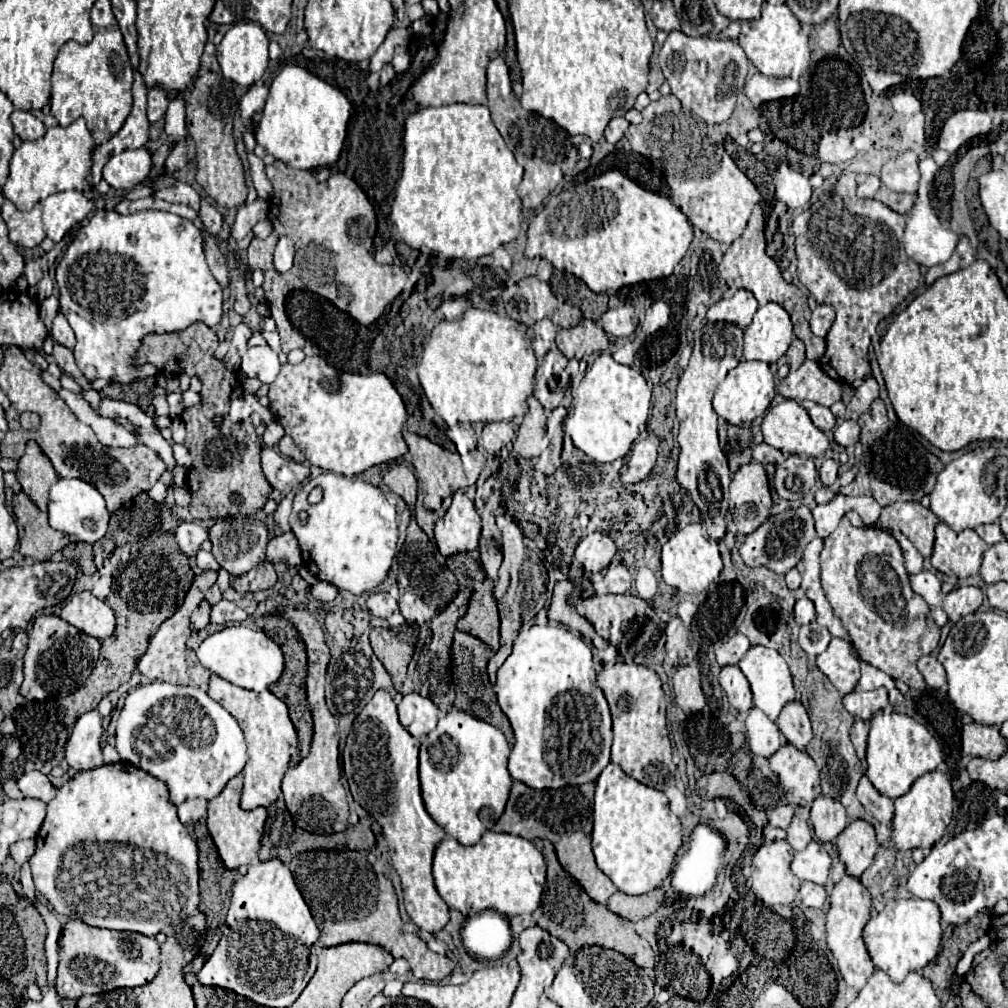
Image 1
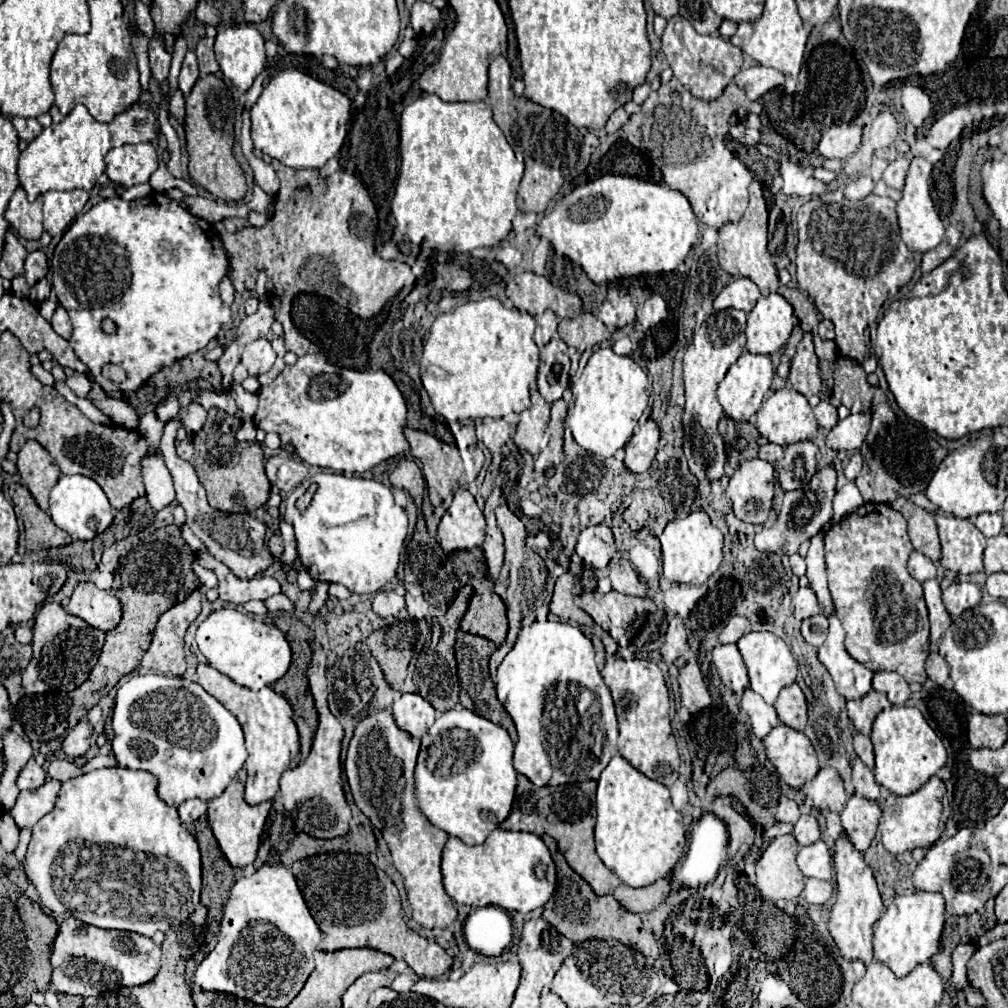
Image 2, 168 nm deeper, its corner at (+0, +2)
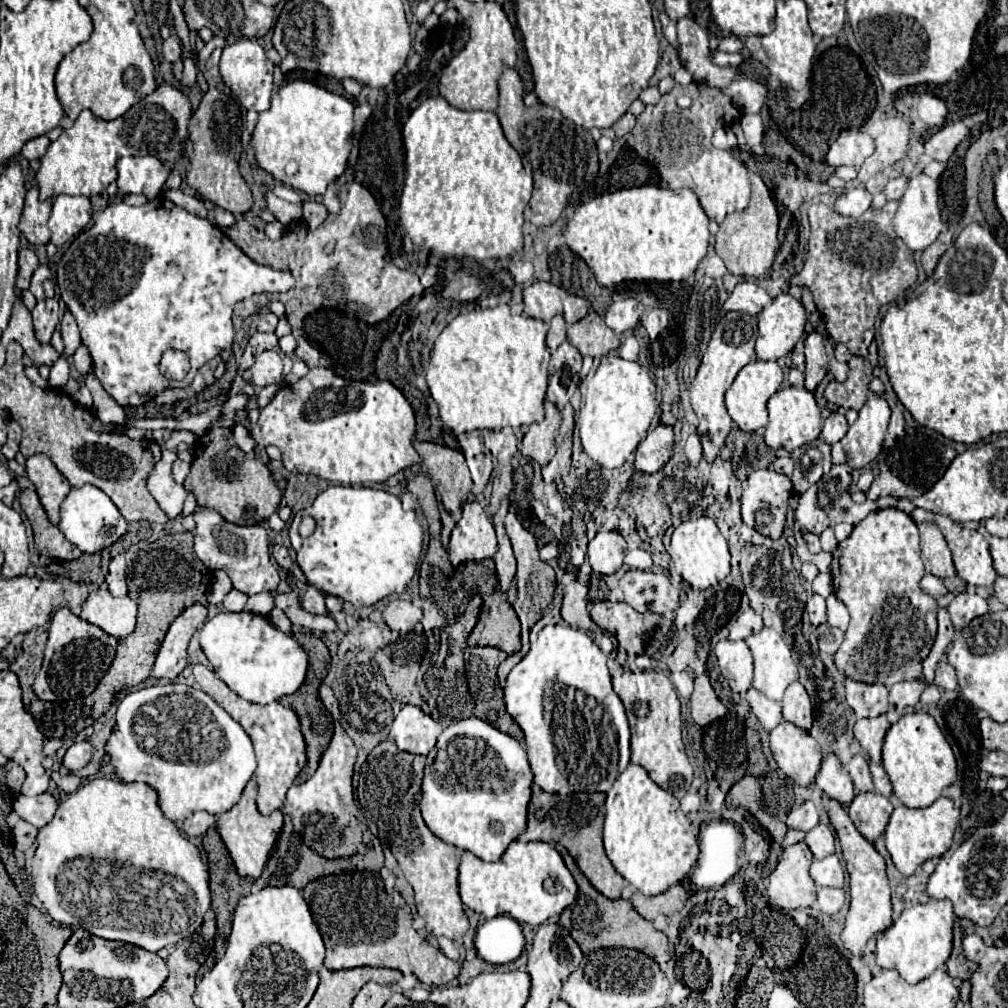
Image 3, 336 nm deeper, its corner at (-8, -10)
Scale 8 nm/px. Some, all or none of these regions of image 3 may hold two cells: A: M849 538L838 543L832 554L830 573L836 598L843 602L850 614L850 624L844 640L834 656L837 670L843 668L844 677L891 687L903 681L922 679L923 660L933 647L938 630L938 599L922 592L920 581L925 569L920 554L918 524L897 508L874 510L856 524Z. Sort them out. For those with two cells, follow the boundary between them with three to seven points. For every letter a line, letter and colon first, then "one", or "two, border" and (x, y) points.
A: one

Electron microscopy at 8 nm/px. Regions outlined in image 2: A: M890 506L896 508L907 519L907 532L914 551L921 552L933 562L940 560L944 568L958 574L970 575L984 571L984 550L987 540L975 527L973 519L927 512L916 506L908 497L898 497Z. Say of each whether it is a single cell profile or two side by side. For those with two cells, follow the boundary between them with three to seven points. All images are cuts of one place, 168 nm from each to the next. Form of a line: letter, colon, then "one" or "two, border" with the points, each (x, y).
A: two, border (935, 514), (934, 519), (941, 546), (940, 559)

